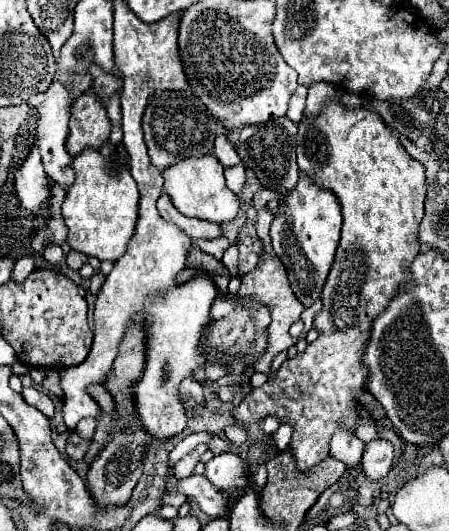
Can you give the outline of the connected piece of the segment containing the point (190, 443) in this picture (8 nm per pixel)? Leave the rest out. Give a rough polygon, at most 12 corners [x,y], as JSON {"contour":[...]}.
{"contour":[[189,434],[175,444],[169,456],[169,472],[197,444],[211,442],[209,434]]}

